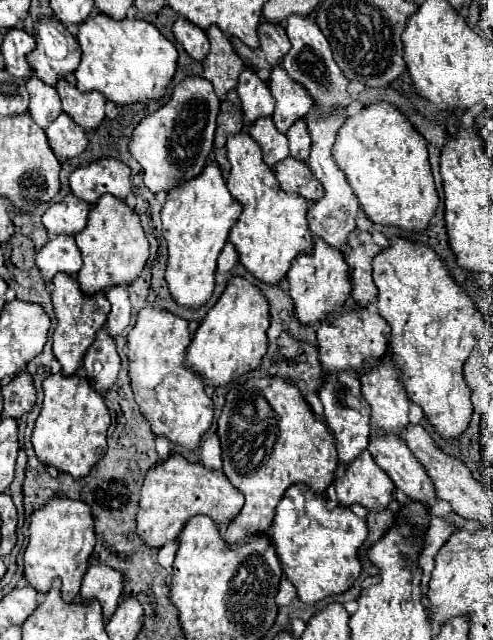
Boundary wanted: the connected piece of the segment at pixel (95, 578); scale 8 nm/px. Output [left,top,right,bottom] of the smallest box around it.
[80,563,124,621]

